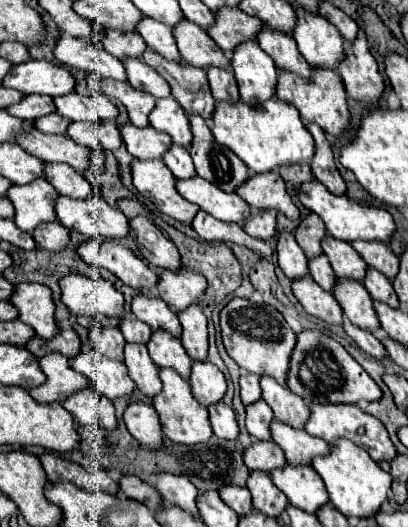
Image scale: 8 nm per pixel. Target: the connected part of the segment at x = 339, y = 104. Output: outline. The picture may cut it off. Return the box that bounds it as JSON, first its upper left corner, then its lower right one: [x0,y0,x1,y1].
[275,70,349,136]

